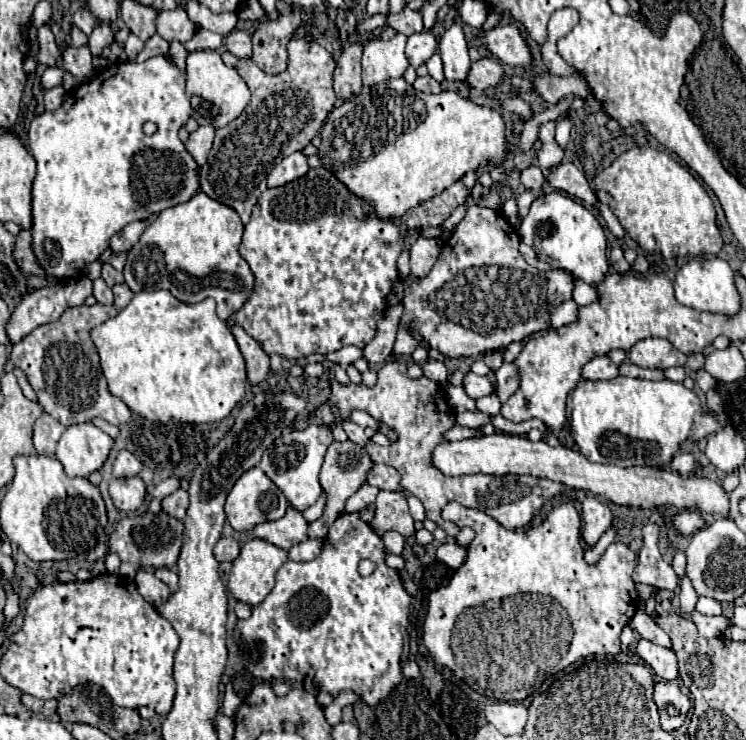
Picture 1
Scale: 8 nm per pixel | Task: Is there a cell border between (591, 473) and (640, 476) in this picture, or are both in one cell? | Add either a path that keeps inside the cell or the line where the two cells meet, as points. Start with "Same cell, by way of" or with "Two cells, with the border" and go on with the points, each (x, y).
Same cell, by way of (616, 480)

